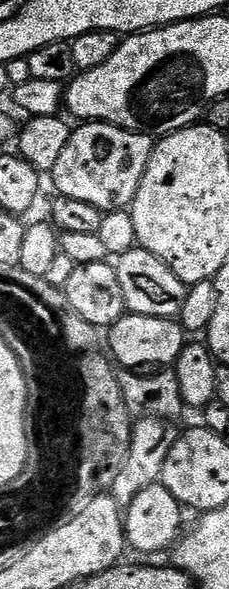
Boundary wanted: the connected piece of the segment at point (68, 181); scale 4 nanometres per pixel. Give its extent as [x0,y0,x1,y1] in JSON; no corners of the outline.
[52,122,155,212]

